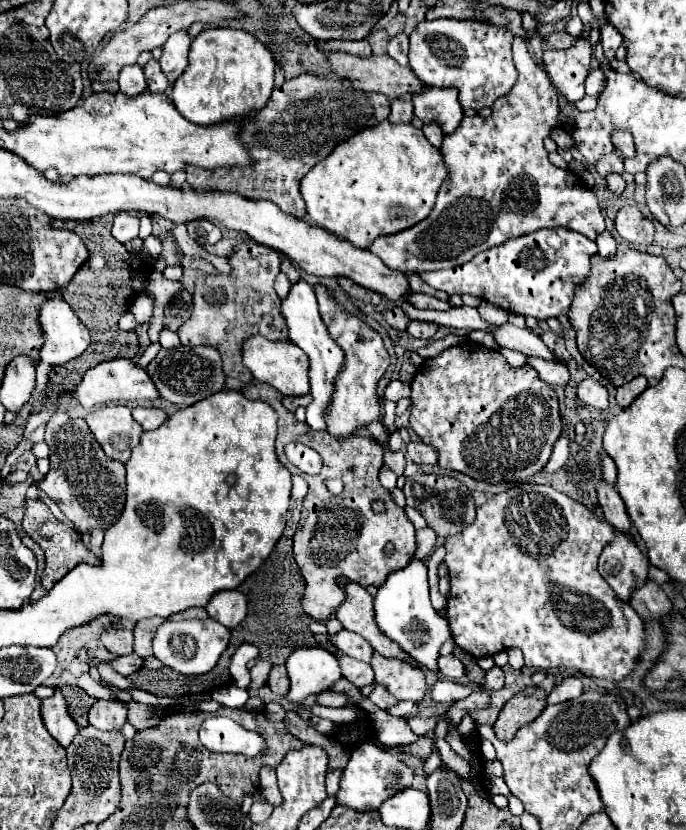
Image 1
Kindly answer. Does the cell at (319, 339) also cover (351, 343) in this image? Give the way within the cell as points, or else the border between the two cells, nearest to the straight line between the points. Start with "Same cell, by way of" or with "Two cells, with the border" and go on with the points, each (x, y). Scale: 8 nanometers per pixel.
Two cells, with the border (319, 312), (332, 339), (335, 339), (344, 350), (345, 369), (341, 370)

